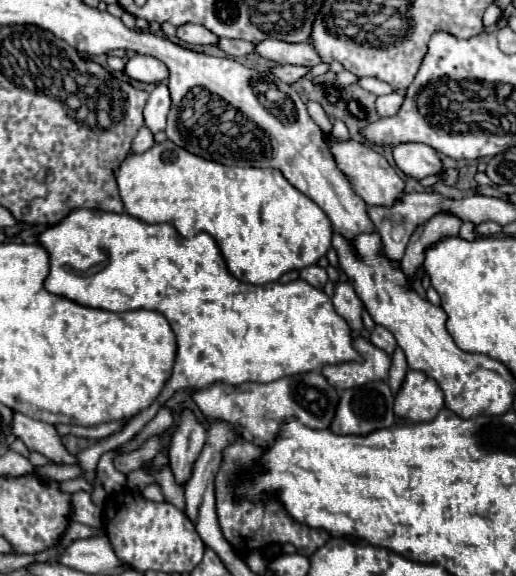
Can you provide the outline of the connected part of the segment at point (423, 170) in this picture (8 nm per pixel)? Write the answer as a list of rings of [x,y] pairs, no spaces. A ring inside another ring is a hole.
[[[413,142],[397,144],[393,146],[393,158],[403,174],[417,180],[433,176],[441,168],[439,154],[427,144],[413,144]]]

